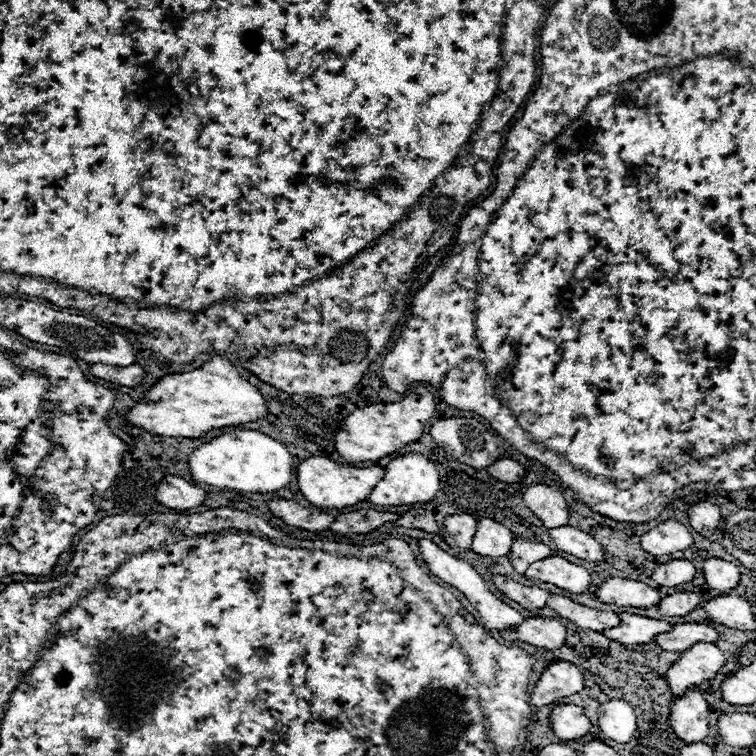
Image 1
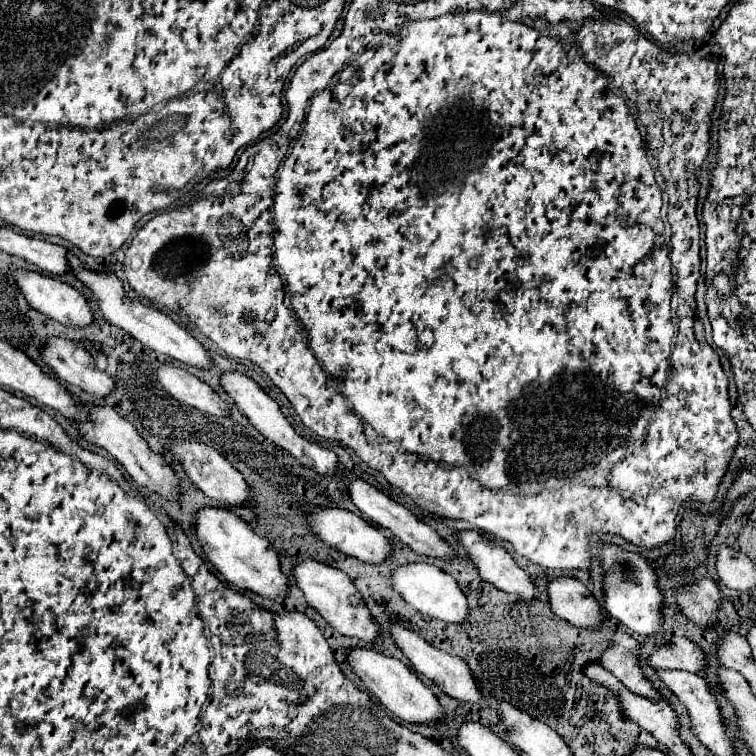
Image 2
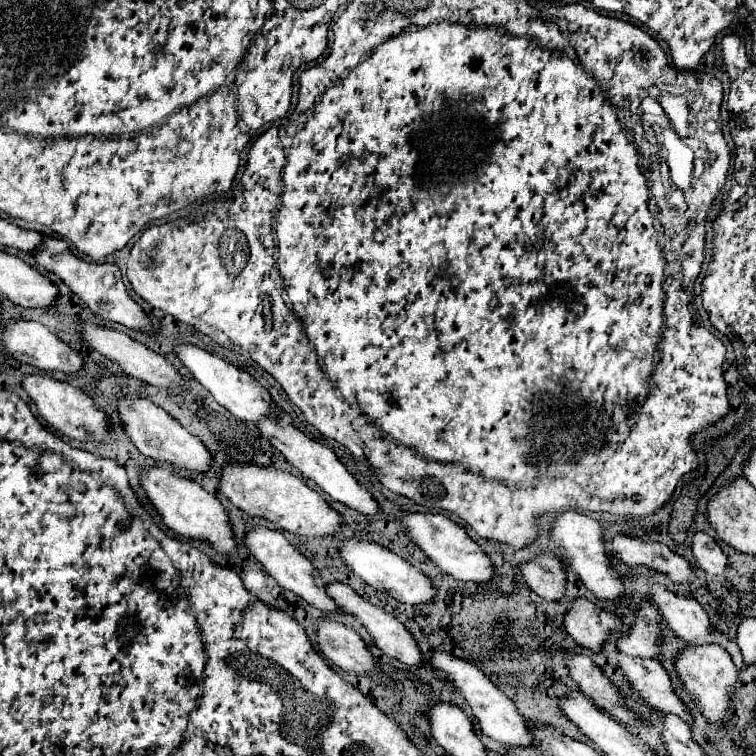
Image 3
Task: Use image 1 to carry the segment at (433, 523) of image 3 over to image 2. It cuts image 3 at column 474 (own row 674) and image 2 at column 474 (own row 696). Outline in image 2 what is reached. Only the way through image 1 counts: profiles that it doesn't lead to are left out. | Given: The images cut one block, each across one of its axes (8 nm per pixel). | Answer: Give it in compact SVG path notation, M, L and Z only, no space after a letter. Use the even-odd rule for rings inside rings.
M474 530L460 532L460 542L468 550L470 560L480 570L482 580L490 582L502 592L518 594L524 600L534 600L534 596L538 596L532 578L516 564L516 560L504 546L494 544L492 540L484 538L480 532Z

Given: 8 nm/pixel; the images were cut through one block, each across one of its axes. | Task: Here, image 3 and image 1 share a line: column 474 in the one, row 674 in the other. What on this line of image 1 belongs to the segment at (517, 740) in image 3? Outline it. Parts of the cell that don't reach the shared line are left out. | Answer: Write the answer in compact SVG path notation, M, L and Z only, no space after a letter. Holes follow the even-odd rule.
M700 642L692 646L692 650L680 654L672 664L672 670L668 670L668 686L672 686L676 696L682 696L688 688L710 682L724 664L726 654L716 644Z

